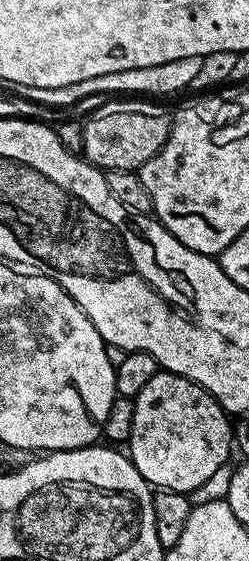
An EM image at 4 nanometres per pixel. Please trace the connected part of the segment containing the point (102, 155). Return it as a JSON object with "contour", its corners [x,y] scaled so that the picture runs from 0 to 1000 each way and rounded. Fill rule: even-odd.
{"contour":[[[482,175],[470,185],[418,185],[357,214],[333,216],[325,232],[329,278],[378,299],[398,299],[422,308],[458,303],[546,307],[667,253],[691,230],[691,209],[679,194],[659,194],[643,185],[594,175]]]}

